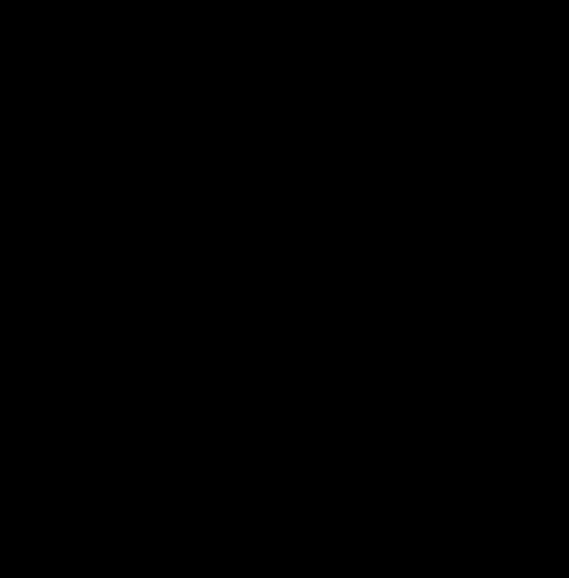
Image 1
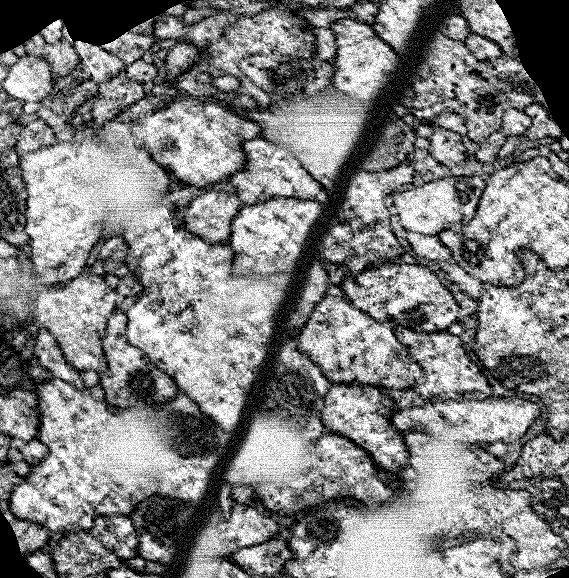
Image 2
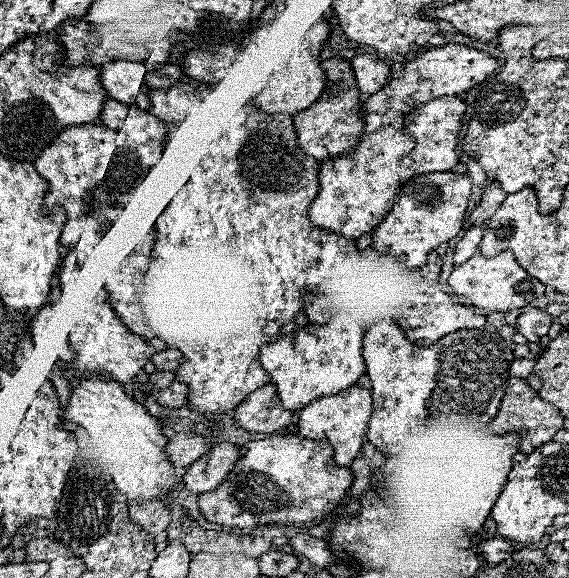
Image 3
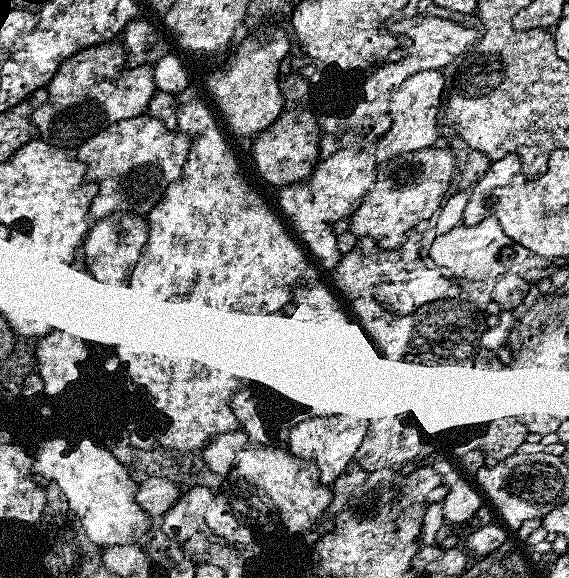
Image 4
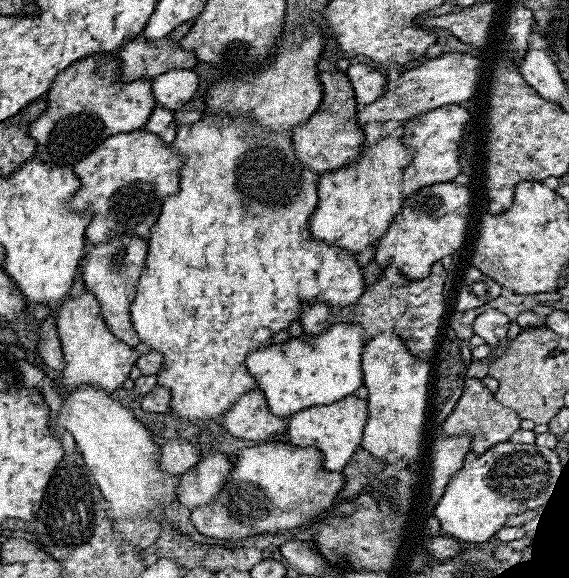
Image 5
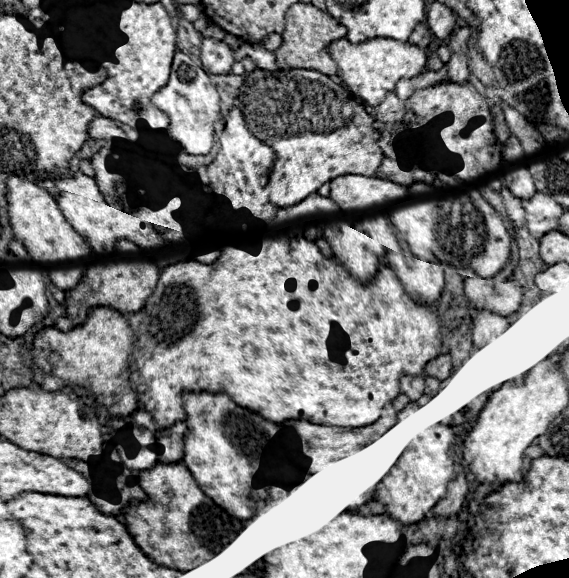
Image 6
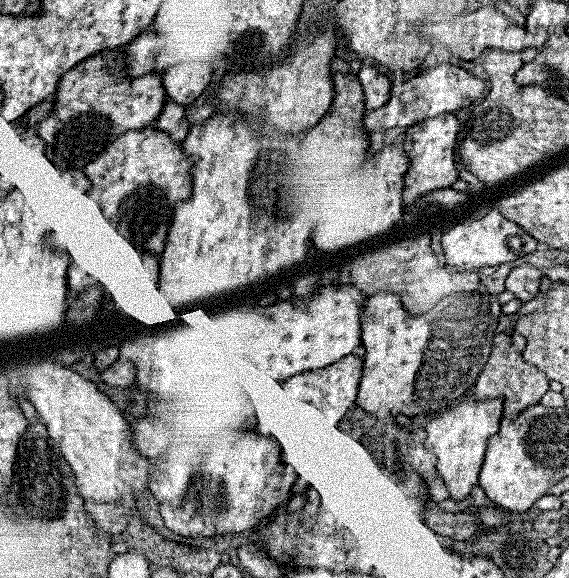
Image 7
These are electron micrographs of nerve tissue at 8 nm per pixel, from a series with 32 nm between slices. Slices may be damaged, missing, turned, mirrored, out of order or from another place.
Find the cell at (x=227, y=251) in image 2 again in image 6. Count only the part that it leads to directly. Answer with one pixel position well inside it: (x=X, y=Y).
(x=277, y=325)

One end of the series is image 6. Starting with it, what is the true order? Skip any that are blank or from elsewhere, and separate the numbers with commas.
6, 4, 3, 5, 7, 2

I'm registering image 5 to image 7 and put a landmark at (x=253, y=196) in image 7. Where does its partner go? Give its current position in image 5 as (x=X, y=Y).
(x=242, y=188)

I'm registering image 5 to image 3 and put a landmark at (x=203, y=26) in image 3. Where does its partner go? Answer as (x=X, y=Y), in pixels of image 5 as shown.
(x=226, y=55)

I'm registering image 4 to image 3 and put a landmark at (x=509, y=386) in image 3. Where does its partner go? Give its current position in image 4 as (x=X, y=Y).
(x=479, y=359)

